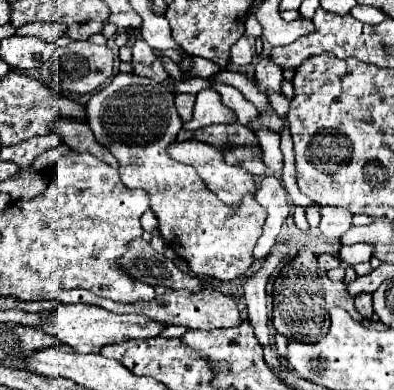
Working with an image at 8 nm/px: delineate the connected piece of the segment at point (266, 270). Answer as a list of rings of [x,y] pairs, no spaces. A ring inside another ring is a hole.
[[[281,241],[273,247],[273,253],[265,259],[263,267],[245,281],[245,303],[249,309],[249,319],[255,327],[255,335],[263,347],[271,345],[271,329],[269,329],[269,315],[267,315],[267,281],[273,271],[279,267],[281,259],[289,251],[287,241]]]

